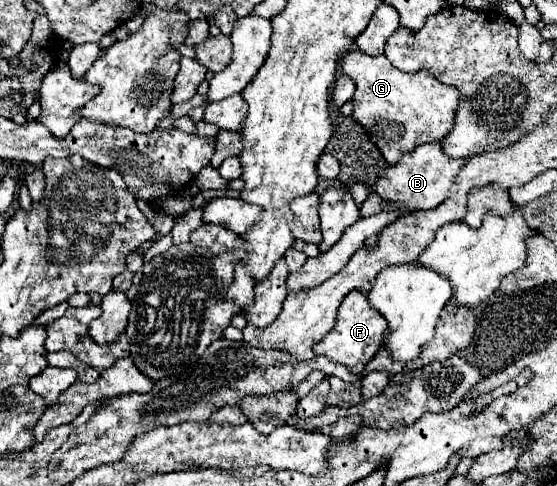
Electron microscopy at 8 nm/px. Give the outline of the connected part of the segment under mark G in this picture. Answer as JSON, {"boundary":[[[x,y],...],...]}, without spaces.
{"boundary":[[[350,49],[342,61],[342,71],[354,79],[354,117],[370,133],[376,147],[388,163],[398,163],[404,153],[426,141],[442,141],[454,127],[460,91],[436,81],[430,73],[404,73],[396,69],[384,55],[366,55],[360,49]]]}

